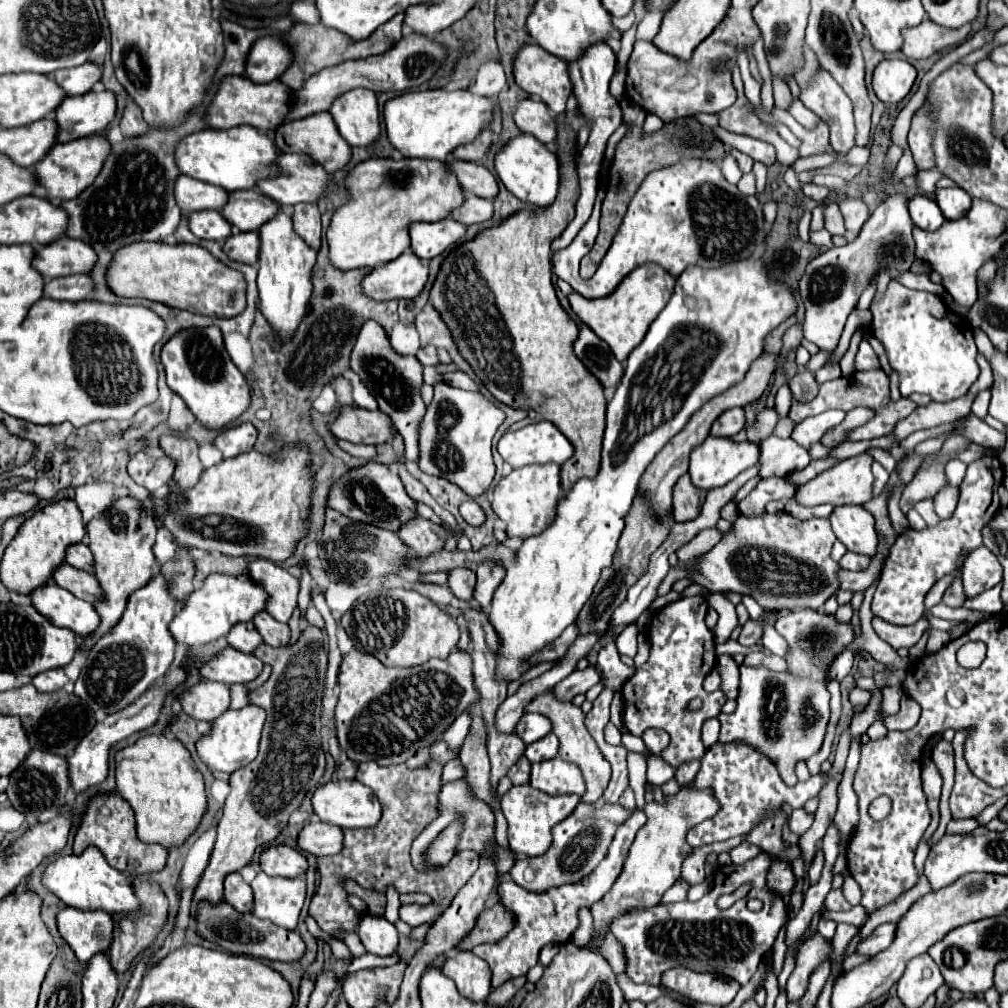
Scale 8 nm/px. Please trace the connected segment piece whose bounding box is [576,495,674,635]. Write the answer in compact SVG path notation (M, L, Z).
M636 495L634 507L630 509L630 515L626 517L626 527L624 527L622 537L618 541L618 551L614 555L614 563L612 563L612 567L602 571L602 577L600 577L592 597L586 601L586 605L582 607L582 611L580 611L578 619L576 619L578 635L586 635L586 633L600 633L600 635L604 635L610 629L610 621L612 621L614 609L626 599L628 589L648 571L650 555L662 545L662 541L666 539L672 523L674 523L672 515L668 515L662 523L654 523L650 513L648 513L646 501L640 495Z

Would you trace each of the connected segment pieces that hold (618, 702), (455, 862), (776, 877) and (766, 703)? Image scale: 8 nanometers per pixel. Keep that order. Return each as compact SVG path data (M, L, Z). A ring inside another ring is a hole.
M616 693L614 695L614 701L612 701L612 723L624 733L626 727L624 727L624 719L622 719L622 695Z
M436 741L430 747L430 763L418 769L410 769L406 765L394 767L378 767L376 763L358 765L356 779L370 787L382 803L382 819L374 829L344 829L343 848L334 857L318 859L320 885L310 903L310 915L316 919L322 931L332 937L340 937L342 933L354 933L360 923L360 913L348 903L348 893L342 889L344 881L354 881L364 889L372 889L378 893L386 893L390 885L402 893L426 893L440 907L448 907L454 899L456 891L466 885L466 881L478 869L480 855L474 851L460 851L450 859L450 863L436 873L420 873L412 867L410 850L416 835L432 823L438 813L438 795L442 787L442 769L448 761L454 759L454 751L444 743Z
M774 861L772 869L768 873L768 883L770 883L770 887L774 887L774 891L778 891L780 895L786 895L794 887L794 875L792 875L788 863Z
M806 609L782 615L776 623L776 629L790 643L790 653L786 657L790 673L772 673L766 667L740 665L740 693L736 697L736 711L732 715L718 717L720 725L722 725L720 741L722 743L730 743L736 739L748 741L760 753L766 753L766 757L770 757L776 763L782 781L788 787L792 787L798 783L794 765L798 761L806 761L810 755L814 755L824 741L824 733L826 733L826 725L828 725L828 717L830 717L830 709L828 709L830 693L826 691L826 667L834 661L834 657L840 651L844 651L846 645L850 645L854 641L854 629L848 623L838 623L832 615L826 615L820 611L806 611ZM810 711L814 713L812 723L808 721Z

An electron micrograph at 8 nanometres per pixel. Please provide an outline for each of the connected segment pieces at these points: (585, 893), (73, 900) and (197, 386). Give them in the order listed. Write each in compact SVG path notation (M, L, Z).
M636 811L622 827L618 827L618 831L614 835L614 841L612 841L612 845L608 849L606 859L586 879L580 879L576 883L566 883L566 885L560 885L560 887L552 887L552 889L548 889L544 893L534 893L534 891L528 891L528 889L522 889L520 885L516 885L508 877L498 885L500 901L510 911L514 911L516 925L498 943L481 944L472 950L475 955L490 965L492 987L500 987L504 981L508 981L512 977L526 975L528 969L532 969L538 963L538 955L540 955L540 949L544 945L548 945L548 943L562 945L562 943L568 943L572 939L572 935L574 935L574 931L578 929L578 923L580 923L578 921L578 911L582 907L590 909L596 901L600 901L610 891L610 887L614 885L614 881L618 879L618 875L622 871L622 865L624 865L624 859L628 855L628 849L630 849L634 837L636 837L638 829L644 823L646 823L644 811Z
M88 847L82 855L58 857L52 865L48 865L42 883L46 883L46 887L50 887L54 895L58 895L68 907L74 909L106 911L110 915L140 909L140 901L132 889L132 877L110 867L96 847Z
M216 327L176 333L162 349L168 387L184 399L194 417L208 429L222 429L250 407L250 389L244 375L224 349L222 333Z

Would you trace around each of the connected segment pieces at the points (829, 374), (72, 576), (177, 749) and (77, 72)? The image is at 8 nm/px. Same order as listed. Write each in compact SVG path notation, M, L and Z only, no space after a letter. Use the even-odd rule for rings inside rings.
M838 363L824 365L824 367L816 373L816 381L830 381L830 379L838 379L838 377L840 377L840 365L838 365Z
M66 563L66 567L60 567L54 573L54 581L62 589L70 591L74 597L84 599L88 603L96 603L104 595L102 587L100 587L100 583L98 583L98 579L94 575L84 573L84 571L78 571L78 569L70 567L68 563Z
M144 735L136 745L118 751L116 785L136 815L140 841L158 843L166 851L180 847L198 829L206 813L204 777L196 769L188 749L170 735Z
M84 63L80 67L72 67L66 71L56 71L56 83L66 91L66 95L82 95L92 89L96 81L102 77L102 67L96 63Z

